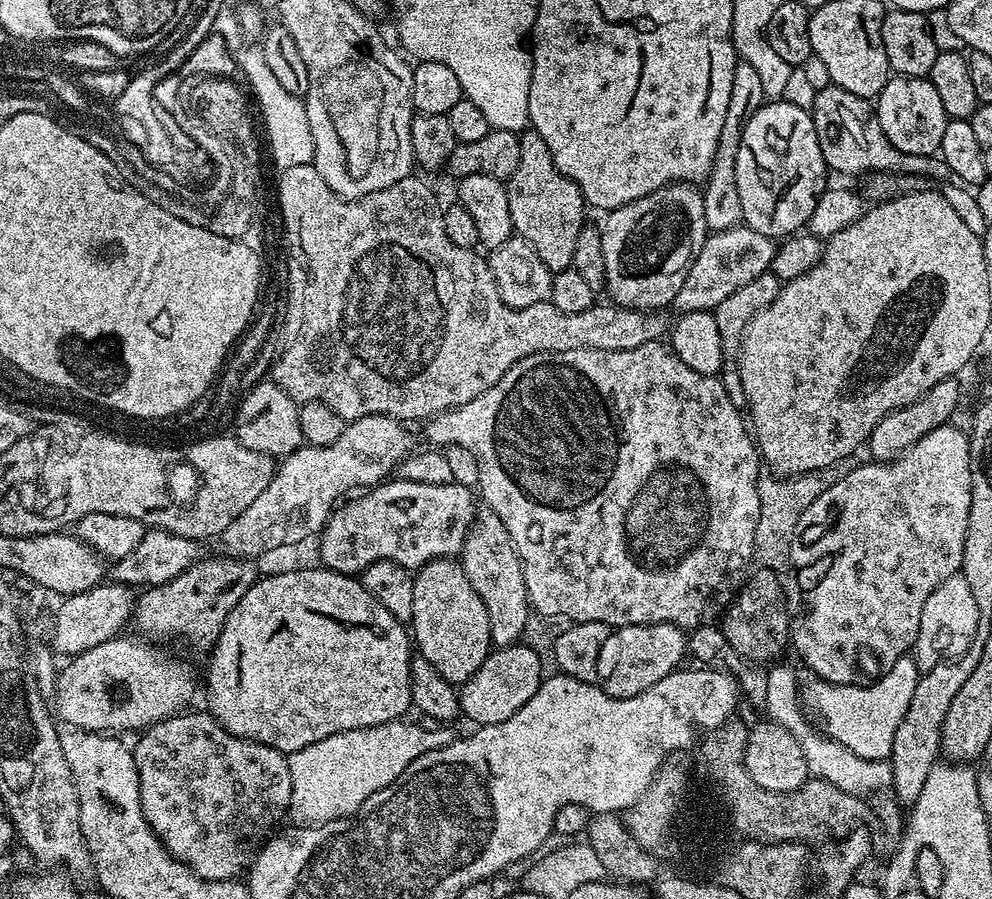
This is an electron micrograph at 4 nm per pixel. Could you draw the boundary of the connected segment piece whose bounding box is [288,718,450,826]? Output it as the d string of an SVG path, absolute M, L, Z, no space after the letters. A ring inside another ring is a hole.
M401 718L388 724L339 732L330 738L322 738L322 742L314 742L314 746L291 753L288 756L291 819L307 826L352 816L370 794L398 779L414 758L449 744L449 737L442 735L439 731L424 730L420 725L407 724Z

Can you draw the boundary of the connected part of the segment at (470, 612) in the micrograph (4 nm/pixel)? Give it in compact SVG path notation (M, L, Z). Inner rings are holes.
M452 558L443 560L432 560L429 564L423 564L414 576L414 614L412 615L412 623L410 625L410 636L414 641L414 648L419 655L426 658L426 662L430 662L430 666L434 666L434 670L438 670L438 674L442 674L442 678L446 678L452 685L459 686L468 681L478 670L478 666L482 666L482 662L486 662L489 652L492 651L494 645L490 638L490 617L486 615L486 606L482 606L482 598L478 598L474 586L470 586L470 578L466 578L466 574L462 570L459 562Z

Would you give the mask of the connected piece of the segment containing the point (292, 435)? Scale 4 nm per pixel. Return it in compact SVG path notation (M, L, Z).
M271 379L262 380L253 383L241 398L234 415L234 435L246 450L258 450L273 458L283 458L304 444L302 430L298 426L298 405Z

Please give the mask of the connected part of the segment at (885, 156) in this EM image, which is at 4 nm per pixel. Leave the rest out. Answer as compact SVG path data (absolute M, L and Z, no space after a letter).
M831 83L816 93L810 111L814 130L818 134L818 146L822 150L822 158L833 173L860 176L864 172L864 176L871 173L896 174L901 171L904 152L894 147L890 138L886 138L886 134L882 134L882 126L869 101Z

